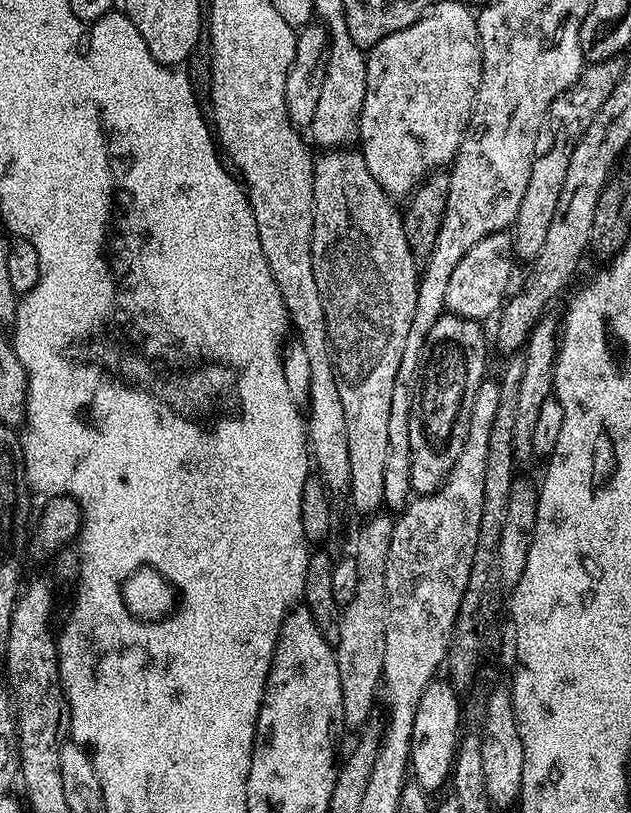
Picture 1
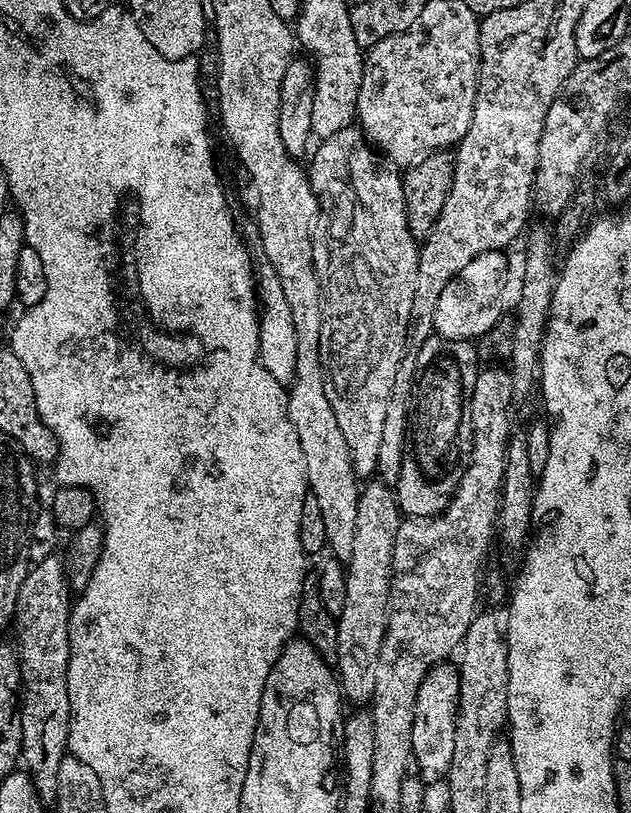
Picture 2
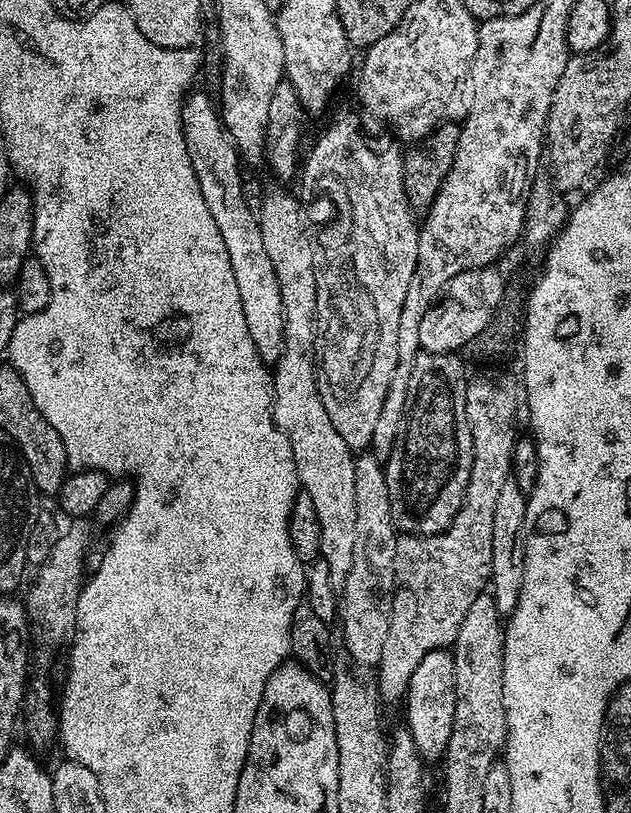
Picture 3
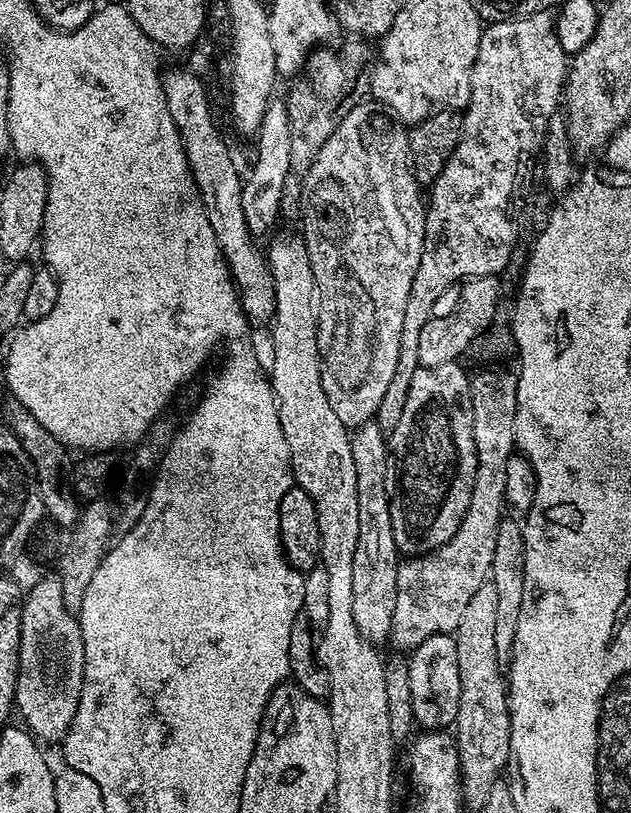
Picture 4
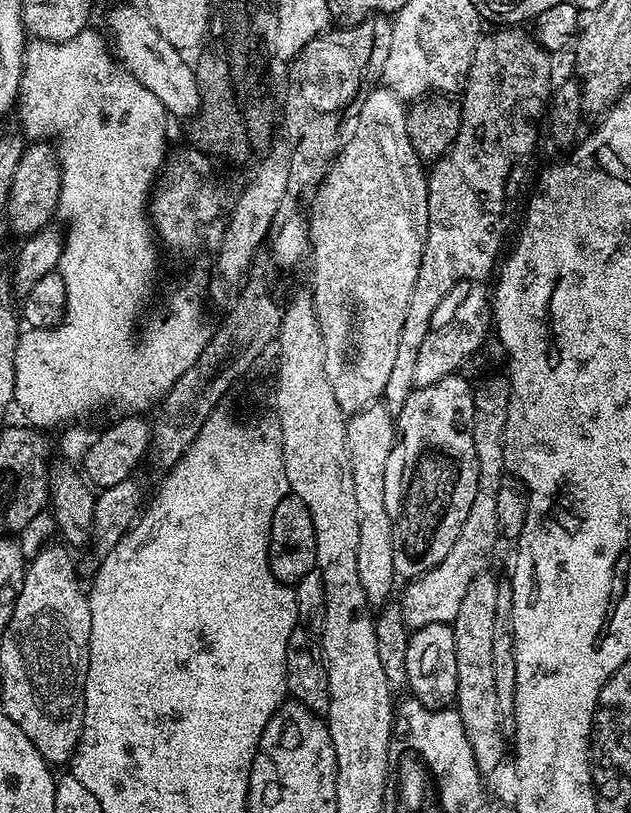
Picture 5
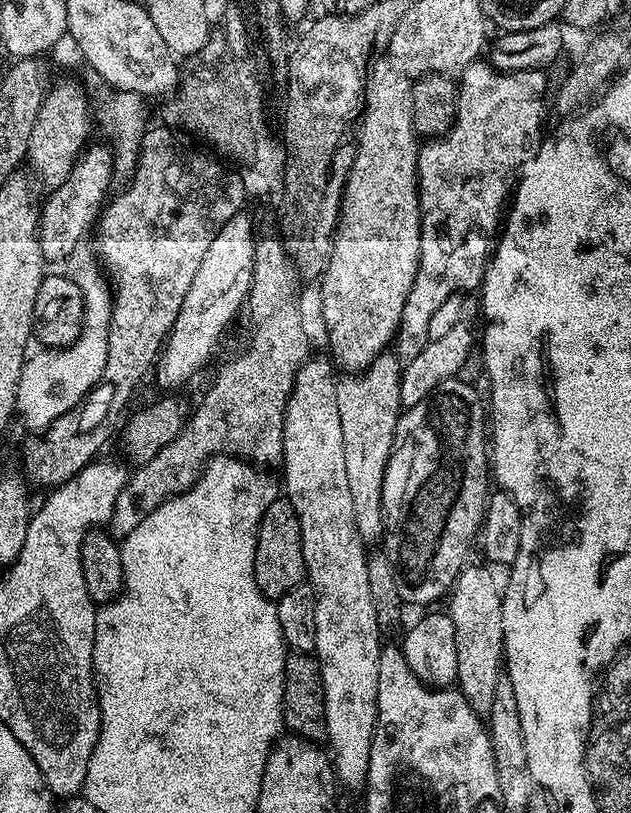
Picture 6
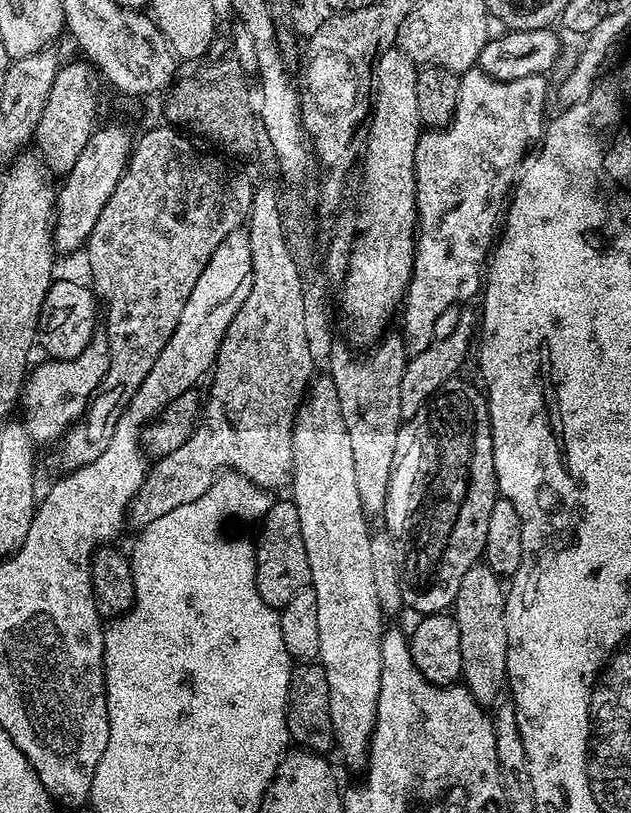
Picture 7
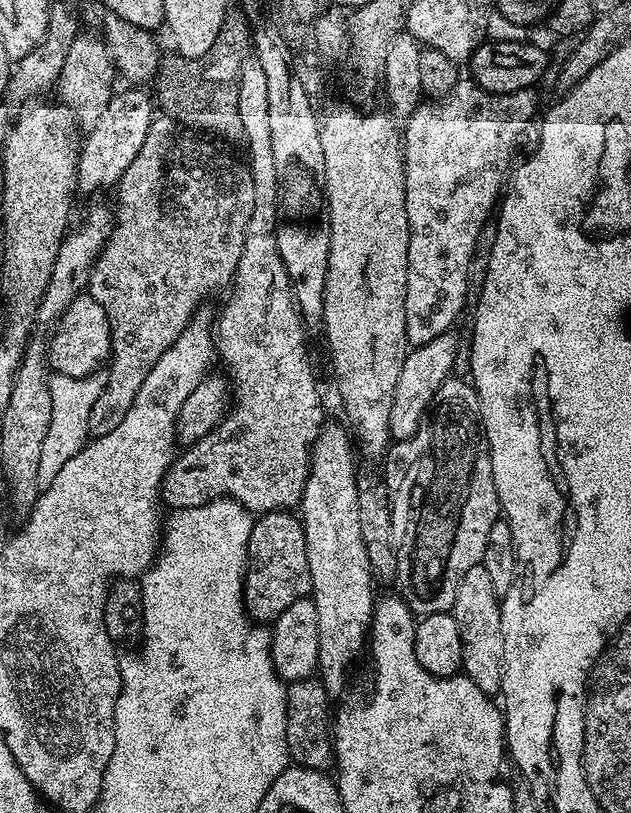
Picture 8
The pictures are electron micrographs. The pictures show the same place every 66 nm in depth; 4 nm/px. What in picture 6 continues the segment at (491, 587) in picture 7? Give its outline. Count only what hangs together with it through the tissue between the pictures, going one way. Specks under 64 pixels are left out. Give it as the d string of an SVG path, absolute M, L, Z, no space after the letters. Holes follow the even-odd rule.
M479 563L469 568L467 565L459 573L454 582L456 590L452 594L452 605L447 605L446 611L454 622L454 646L458 646L458 690L474 713L484 714L490 702L494 702L494 686L498 686L498 678L502 674L502 602L509 569L502 564Z

